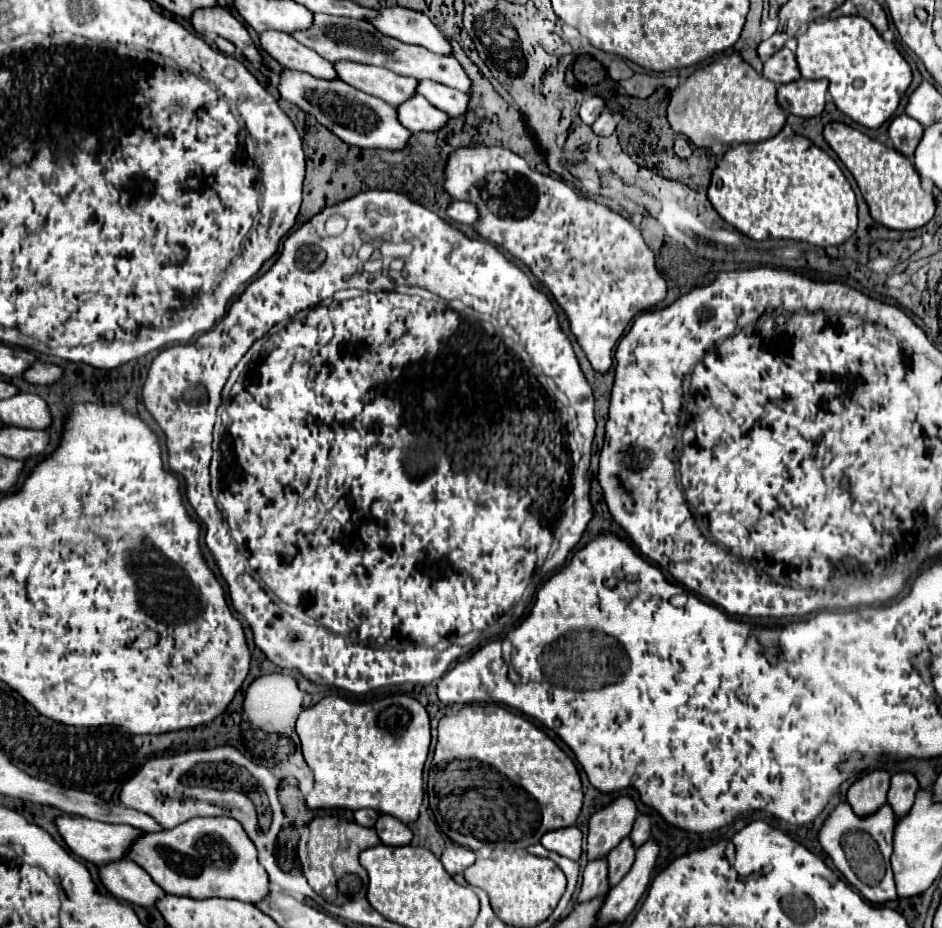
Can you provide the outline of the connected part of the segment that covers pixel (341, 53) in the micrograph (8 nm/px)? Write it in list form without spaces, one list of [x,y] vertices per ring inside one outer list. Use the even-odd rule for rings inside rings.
[[[315,15],[313,25],[307,31],[293,33],[293,37],[301,45],[317,51],[321,57],[325,57],[331,63],[353,61],[353,63],[377,65],[377,67],[385,67],[397,75],[413,77],[417,81],[429,79],[429,81],[459,89],[467,95],[471,93],[471,79],[467,77],[467,73],[463,71],[461,63],[455,57],[435,55],[419,45],[407,45],[407,43],[401,43],[399,39],[391,39],[391,37],[383,35],[381,31],[375,31],[375,27],[369,21],[359,21],[359,19],[349,19],[349,17],[333,17],[333,15]]]

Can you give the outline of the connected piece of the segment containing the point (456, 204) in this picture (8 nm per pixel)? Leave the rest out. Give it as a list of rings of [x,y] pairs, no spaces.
[[[453,201],[447,209],[447,215],[457,223],[467,223],[467,225],[475,225],[479,221],[477,205],[471,201]]]

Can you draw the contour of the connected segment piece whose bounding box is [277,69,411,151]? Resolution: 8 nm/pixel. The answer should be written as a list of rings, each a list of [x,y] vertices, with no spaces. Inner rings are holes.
[[[283,71],[281,81],[277,85],[283,99],[299,105],[303,111],[311,113],[321,125],[325,125],[331,133],[335,133],[347,145],[355,145],[361,149],[389,149],[399,151],[407,147],[407,139],[411,131],[407,131],[397,117],[397,109],[383,99],[367,95],[343,81],[325,81],[317,79],[309,73],[299,71]]]

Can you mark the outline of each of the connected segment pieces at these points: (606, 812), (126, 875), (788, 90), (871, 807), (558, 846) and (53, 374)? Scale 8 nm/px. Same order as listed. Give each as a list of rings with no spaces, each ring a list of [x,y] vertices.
[[[621,795],[607,807],[599,809],[589,819],[587,855],[597,859],[607,855],[623,837],[631,833],[633,821],[637,817],[637,805],[631,795]]]
[[[129,859],[99,867],[99,875],[107,891],[127,903],[153,907],[157,899],[165,895],[165,891],[157,883],[151,883],[147,871],[143,871],[137,863],[129,863]]]
[[[799,79],[781,85],[777,89],[777,101],[785,111],[797,117],[817,117],[825,109],[827,87],[829,87],[827,79],[817,79],[817,81]]]
[[[875,769],[873,773],[867,773],[853,781],[853,785],[847,791],[847,801],[851,803],[853,811],[857,815],[869,815],[875,813],[887,799],[891,773],[885,769]]]
[[[575,825],[557,829],[557,831],[549,831],[547,835],[543,835],[541,845],[549,851],[563,855],[563,857],[579,861],[579,857],[581,857],[581,831]]]
[[[39,361],[33,367],[29,367],[23,373],[23,377],[35,385],[51,385],[63,377],[63,367],[59,367],[55,363],[41,363]]]

